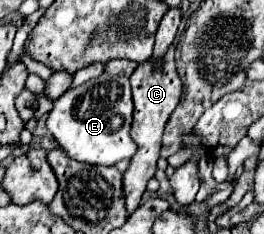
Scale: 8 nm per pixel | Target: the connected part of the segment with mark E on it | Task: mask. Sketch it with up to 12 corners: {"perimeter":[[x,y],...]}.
{"perimeter":[[101,73],[53,101],[69,159],[131,159],[129,77]]}

